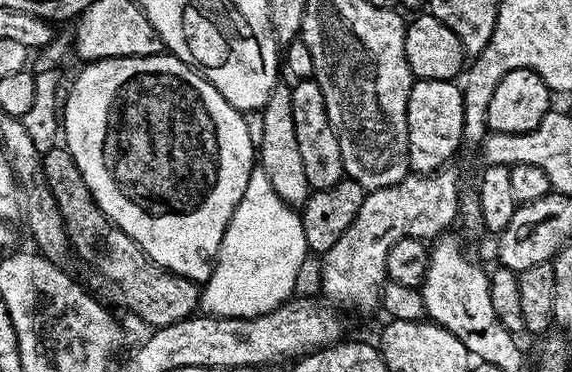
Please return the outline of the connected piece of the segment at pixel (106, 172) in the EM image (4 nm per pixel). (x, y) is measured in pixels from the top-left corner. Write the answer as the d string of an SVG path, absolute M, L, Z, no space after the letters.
M128 55L125 59L99 59L89 61L77 75L69 96L63 99L63 143L68 147L71 157L75 157L75 165L79 165L79 173L83 173L83 181L87 181L87 189L95 197L99 209L123 233L127 233L142 247L153 261L168 271L187 277L192 283L204 285L213 275L213 265L217 262L217 254L223 241L223 233L239 205L243 201L243 192L247 190L247 181L255 169L255 148L247 137L247 125L244 124L244 114L234 109L198 71L187 66L185 60L174 55Z

